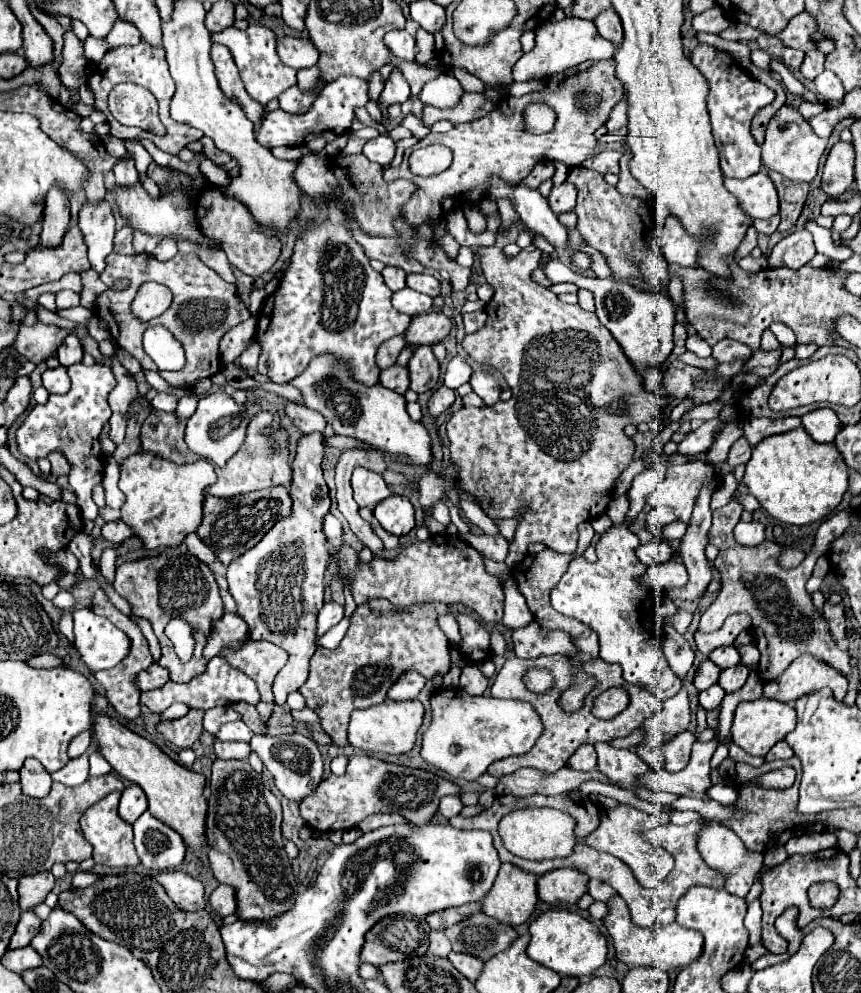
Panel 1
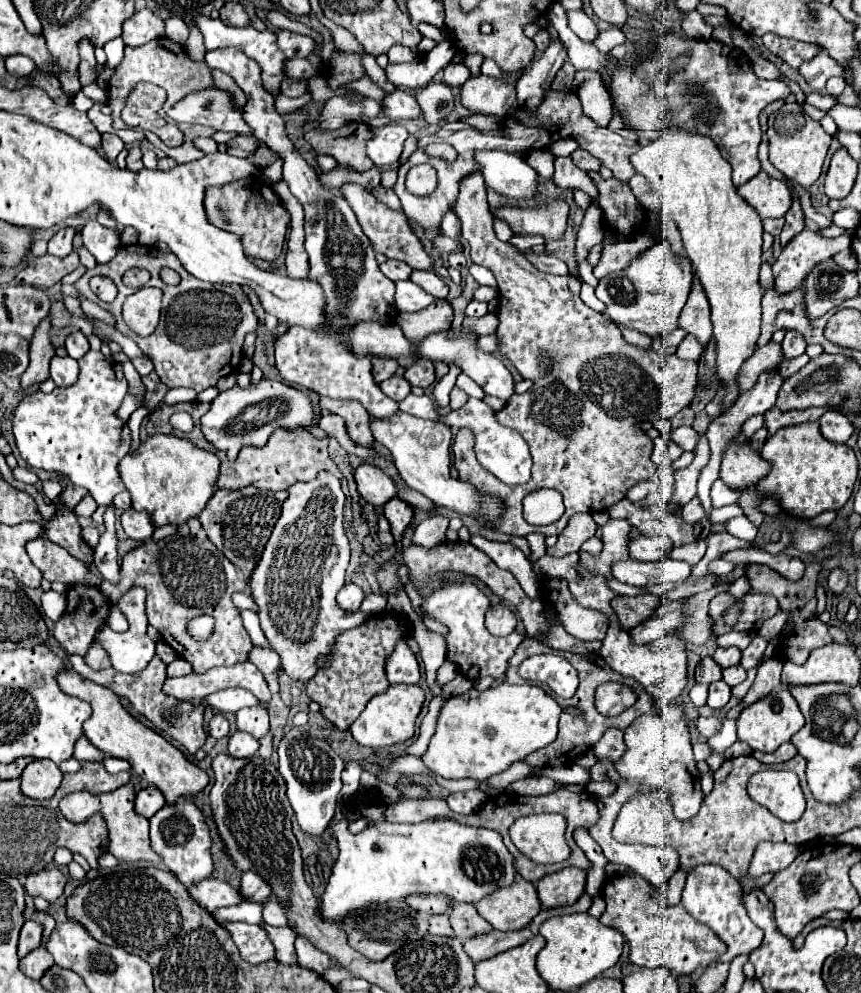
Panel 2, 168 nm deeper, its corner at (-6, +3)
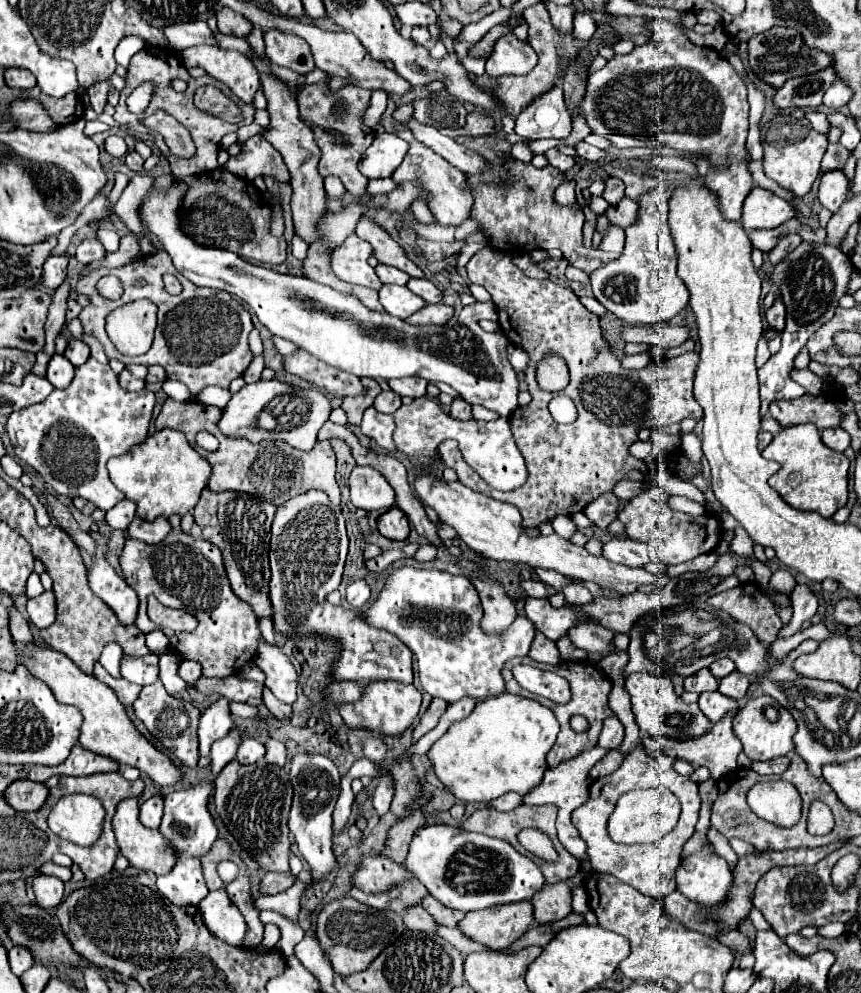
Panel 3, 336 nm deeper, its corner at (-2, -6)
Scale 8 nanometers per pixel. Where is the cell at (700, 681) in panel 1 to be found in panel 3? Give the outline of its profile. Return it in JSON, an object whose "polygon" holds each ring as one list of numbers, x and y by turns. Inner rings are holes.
{"polygon":[[701,668,701,670,697,670,695,674,691,674,691,676,685,678,685,690,687,690,687,692,697,692,697,694,701,694,701,692,717,690,717,686,719,686,717,678,715,678,707,668]]}

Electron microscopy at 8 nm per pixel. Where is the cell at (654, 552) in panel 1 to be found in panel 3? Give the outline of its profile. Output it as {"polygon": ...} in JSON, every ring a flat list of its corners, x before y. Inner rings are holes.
{"polygon":[[615,538,603,546,603,556,611,562,625,564,629,568,643,568,651,562,645,542,633,542,629,538]]}

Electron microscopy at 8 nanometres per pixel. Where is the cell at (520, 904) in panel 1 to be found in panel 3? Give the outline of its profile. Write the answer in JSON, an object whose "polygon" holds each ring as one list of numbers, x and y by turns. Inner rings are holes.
{"polygon":[[529,900,491,906,467,912,461,920,461,932,493,950,509,948,533,924,533,906]]}

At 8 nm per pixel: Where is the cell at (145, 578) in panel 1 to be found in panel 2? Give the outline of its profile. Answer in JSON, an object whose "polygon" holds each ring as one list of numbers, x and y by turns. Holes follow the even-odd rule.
{"polygon":[[173,533,161,541,145,541,141,547,135,547,133,551,129,551,123,557,121,563,121,579,119,583,109,583,102,581,100,589,105,591,105,595,111,601,117,601,127,589,131,587,143,587,147,591,147,619,149,625,153,625,155,629,161,631,163,641,185,661,189,661,193,665,195,673,205,673,211,667,219,667,219,665,237,665,243,663,249,657,249,651,253,649,251,637,247,635,243,621,241,621,241,611,233,605,231,595,235,591,247,593,249,595,249,585,243,577,243,573,239,569,233,569,233,563,229,559,223,557,221,551,215,549,215,545,209,539,199,539,191,533],[199,615,211,615,215,619,215,631,213,631,213,639,211,641,195,641,189,633,187,633,187,621]]}

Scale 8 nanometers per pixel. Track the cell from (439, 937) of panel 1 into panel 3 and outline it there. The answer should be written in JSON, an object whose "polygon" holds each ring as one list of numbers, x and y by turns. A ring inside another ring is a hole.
{"polygon":[[413,906,405,912,403,916,405,924,409,930,421,930,421,932,435,932,437,922,435,918,423,908,423,906]]}

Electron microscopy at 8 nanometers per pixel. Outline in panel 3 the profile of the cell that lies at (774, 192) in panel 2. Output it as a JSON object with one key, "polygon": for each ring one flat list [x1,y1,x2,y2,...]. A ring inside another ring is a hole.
{"polygon":[[753,188,745,198,741,224,745,226,745,230,777,228,793,216,793,208,783,198,765,188]]}

